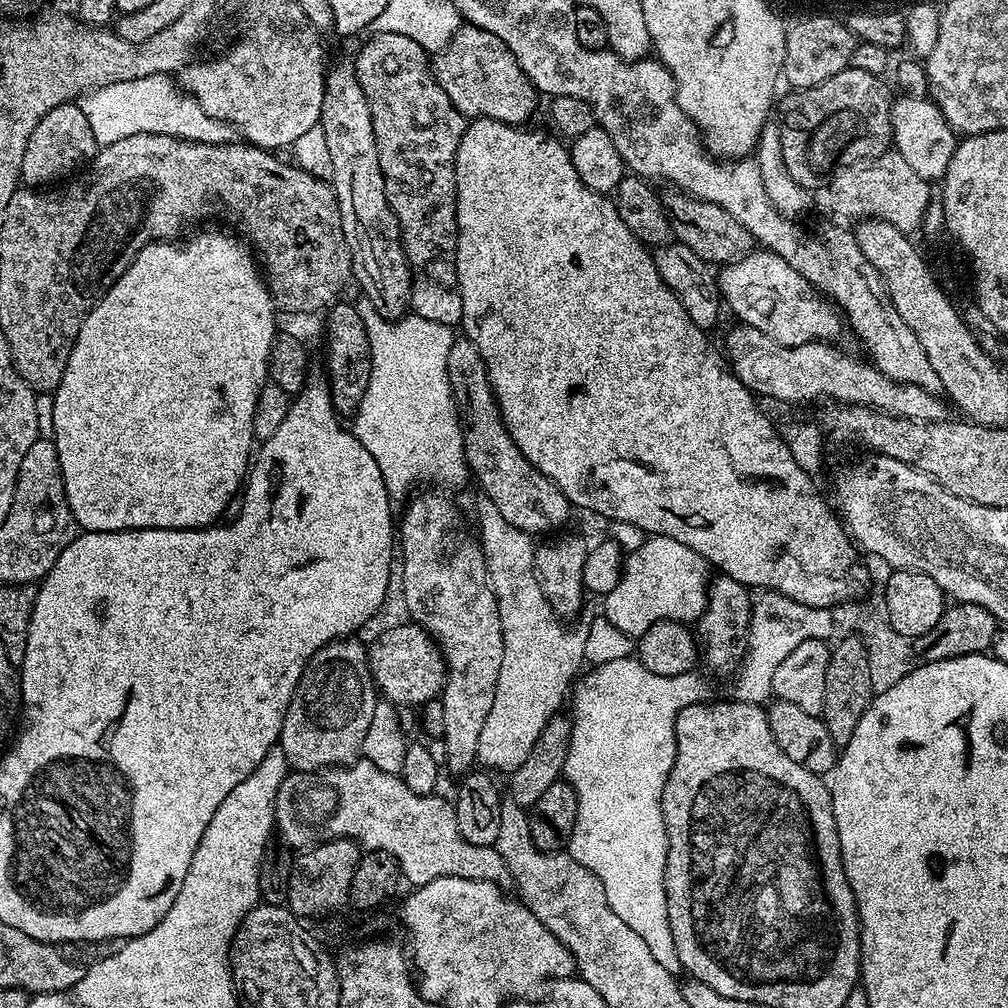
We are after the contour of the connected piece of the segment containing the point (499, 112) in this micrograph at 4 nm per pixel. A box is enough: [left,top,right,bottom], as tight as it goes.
[430,26,538,125]

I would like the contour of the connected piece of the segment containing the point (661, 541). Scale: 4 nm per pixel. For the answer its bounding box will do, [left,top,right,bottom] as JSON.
[603,536,708,638]

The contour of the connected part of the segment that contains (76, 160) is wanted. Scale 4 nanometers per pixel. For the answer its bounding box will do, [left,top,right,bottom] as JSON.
[20,101,99,188]

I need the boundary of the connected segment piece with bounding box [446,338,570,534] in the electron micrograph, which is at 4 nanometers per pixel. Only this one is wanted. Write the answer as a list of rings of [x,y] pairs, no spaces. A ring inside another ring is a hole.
[[[466,338],[453,339],[446,358],[446,374],[450,378],[456,409],[460,412],[460,429],[464,439],[464,457],[473,481],[480,483],[479,491],[498,506],[498,514],[518,530],[529,534],[552,532],[568,520],[570,505],[558,486],[546,474],[538,471],[518,450],[514,438],[504,425],[500,404],[488,381],[488,371],[478,346]]]

